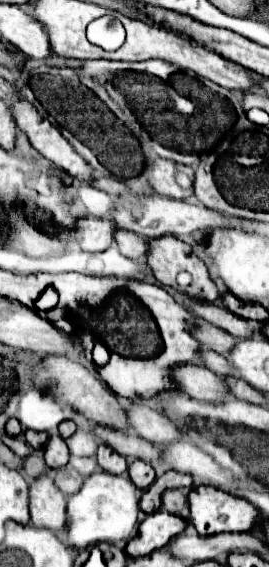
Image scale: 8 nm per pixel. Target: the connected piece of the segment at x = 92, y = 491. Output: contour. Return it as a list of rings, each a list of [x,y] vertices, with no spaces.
[[[97,471],[83,481],[83,487],[67,497],[67,513],[69,525],[65,525],[63,537],[71,551],[81,551],[87,547],[95,547],[99,543],[117,545],[121,541],[129,541],[135,531],[139,517],[139,497],[141,491],[133,485],[133,481],[125,475],[109,475],[105,471]]]

